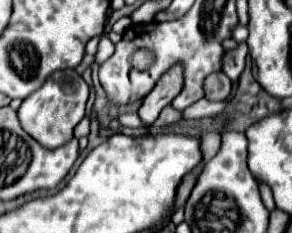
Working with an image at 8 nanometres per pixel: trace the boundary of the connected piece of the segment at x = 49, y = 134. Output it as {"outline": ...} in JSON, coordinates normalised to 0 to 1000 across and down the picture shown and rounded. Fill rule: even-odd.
{"outline":[[[188,305],[140,382],[106,399],[65,459],[65,519],[72,545],[154,639],[216,631],[229,605],[250,597],[257,536],[291,502],[291,442],[305,416],[305,373],[264,305]]]}

